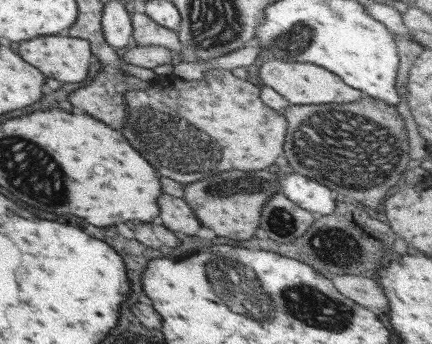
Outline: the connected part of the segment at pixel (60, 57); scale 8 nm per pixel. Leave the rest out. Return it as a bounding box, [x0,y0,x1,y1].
[19,37,94,83]

